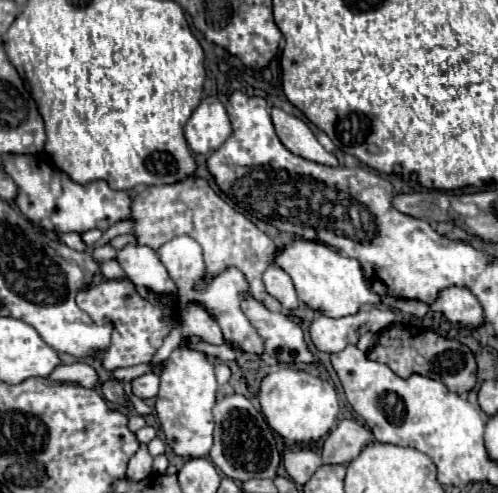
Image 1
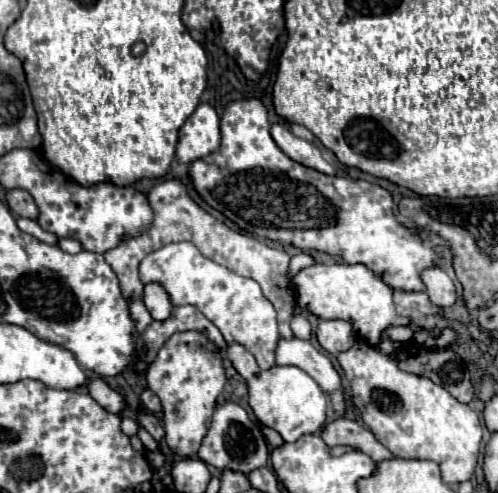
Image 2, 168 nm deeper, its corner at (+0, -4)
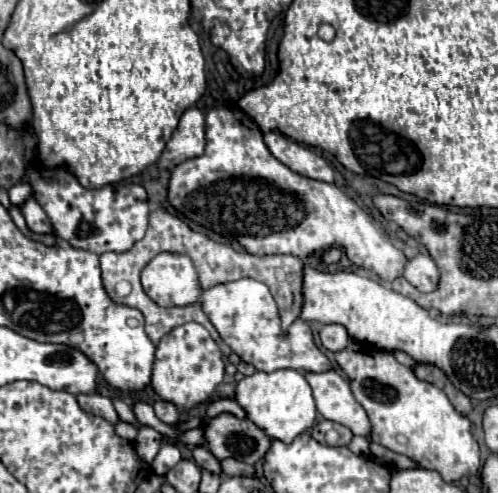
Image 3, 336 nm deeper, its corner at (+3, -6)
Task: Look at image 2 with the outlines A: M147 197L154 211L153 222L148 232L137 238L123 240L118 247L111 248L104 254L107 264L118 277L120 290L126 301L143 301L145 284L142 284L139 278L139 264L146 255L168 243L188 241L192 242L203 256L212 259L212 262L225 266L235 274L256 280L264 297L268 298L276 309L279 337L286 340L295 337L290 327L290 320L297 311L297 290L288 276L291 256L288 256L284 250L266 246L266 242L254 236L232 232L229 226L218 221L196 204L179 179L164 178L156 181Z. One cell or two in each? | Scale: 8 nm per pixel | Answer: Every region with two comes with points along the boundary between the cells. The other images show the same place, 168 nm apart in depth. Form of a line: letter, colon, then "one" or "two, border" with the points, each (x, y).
A: one

